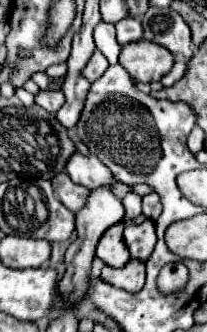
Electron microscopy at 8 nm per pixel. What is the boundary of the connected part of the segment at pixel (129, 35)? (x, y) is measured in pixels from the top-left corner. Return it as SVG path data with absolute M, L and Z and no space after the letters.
M124 18L116 24L116 36L118 36L118 42L122 46L136 42L136 40L142 38L142 24L134 18Z

